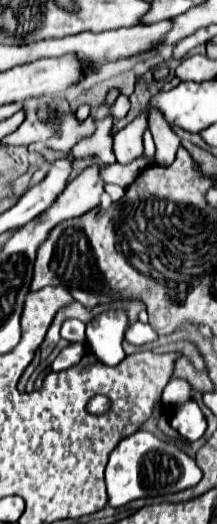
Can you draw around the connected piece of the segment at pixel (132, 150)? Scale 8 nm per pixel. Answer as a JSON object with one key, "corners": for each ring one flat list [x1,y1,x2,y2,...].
{"corners":[[149,107,113,137,113,151,121,165,127,165,143,155,143,131,147,129,147,111]]}

